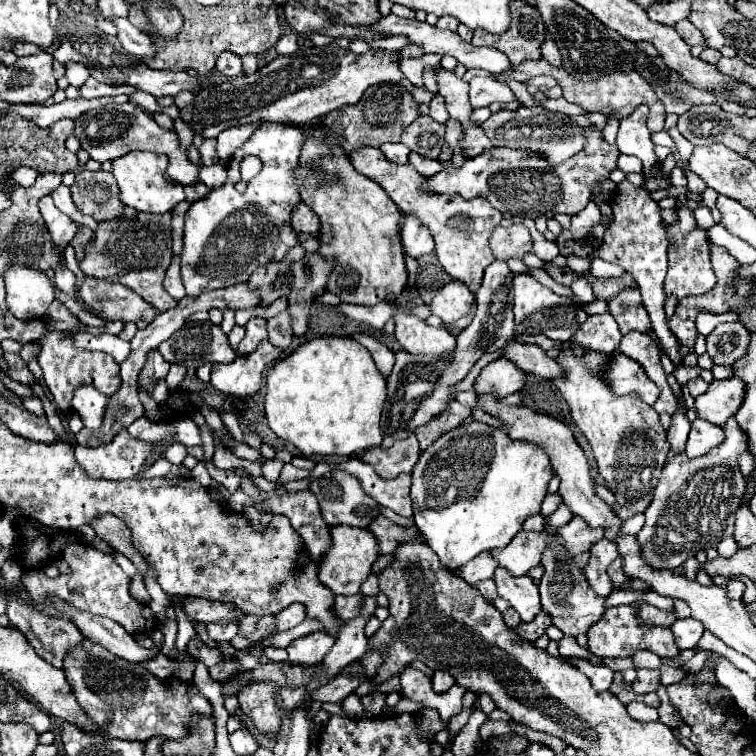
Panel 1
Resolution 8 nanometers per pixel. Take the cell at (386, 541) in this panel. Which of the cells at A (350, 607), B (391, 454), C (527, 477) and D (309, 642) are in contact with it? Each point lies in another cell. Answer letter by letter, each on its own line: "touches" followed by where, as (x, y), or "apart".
A: apart
B: apart
C: touches (420, 532)
D: apart

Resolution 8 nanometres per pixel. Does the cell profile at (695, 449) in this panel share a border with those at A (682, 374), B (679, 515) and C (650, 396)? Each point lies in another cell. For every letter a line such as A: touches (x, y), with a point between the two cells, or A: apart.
A: apart
B: touches (709, 450)
C: apart

